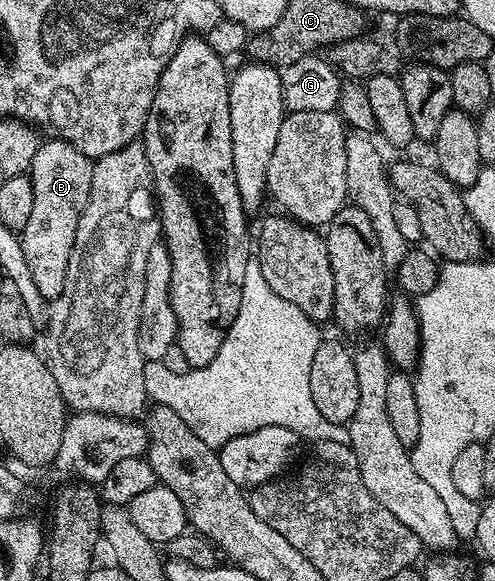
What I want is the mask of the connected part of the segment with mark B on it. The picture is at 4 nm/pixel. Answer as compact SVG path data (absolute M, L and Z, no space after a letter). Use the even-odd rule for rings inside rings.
M41 140L38 155L34 155L34 163L30 170L34 204L30 211L30 219L26 219L26 227L18 233L22 251L26 254L26 264L30 266L30 275L48 303L58 299L58 295L62 295L62 287L66 287L70 251L74 247L78 219L82 219L82 211L90 195L94 164L93 158L78 151L78 147L74 147L69 141L51 140Z

